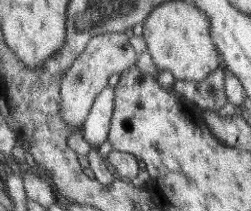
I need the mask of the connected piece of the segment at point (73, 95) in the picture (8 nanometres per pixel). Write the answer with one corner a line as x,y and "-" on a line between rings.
104,32
93,36
76,62
64,71
63,78
60,79
60,96
63,98
59,107
60,116
64,116
72,128
83,126
96,96
108,85
110,76
125,74
136,65
137,57
138,54
125,33

